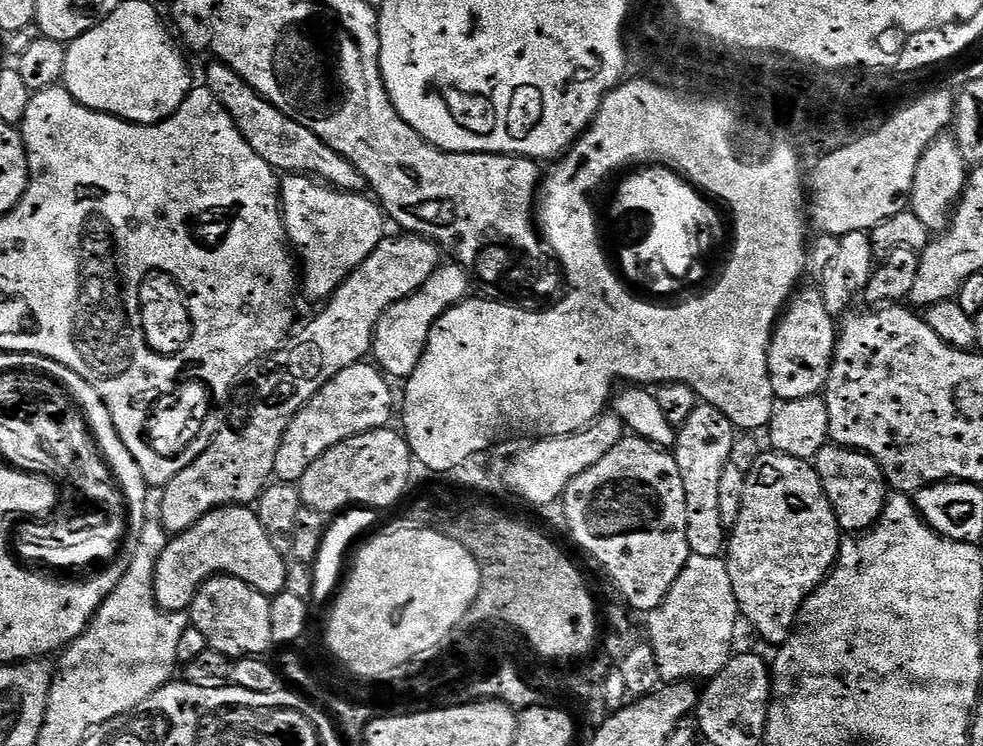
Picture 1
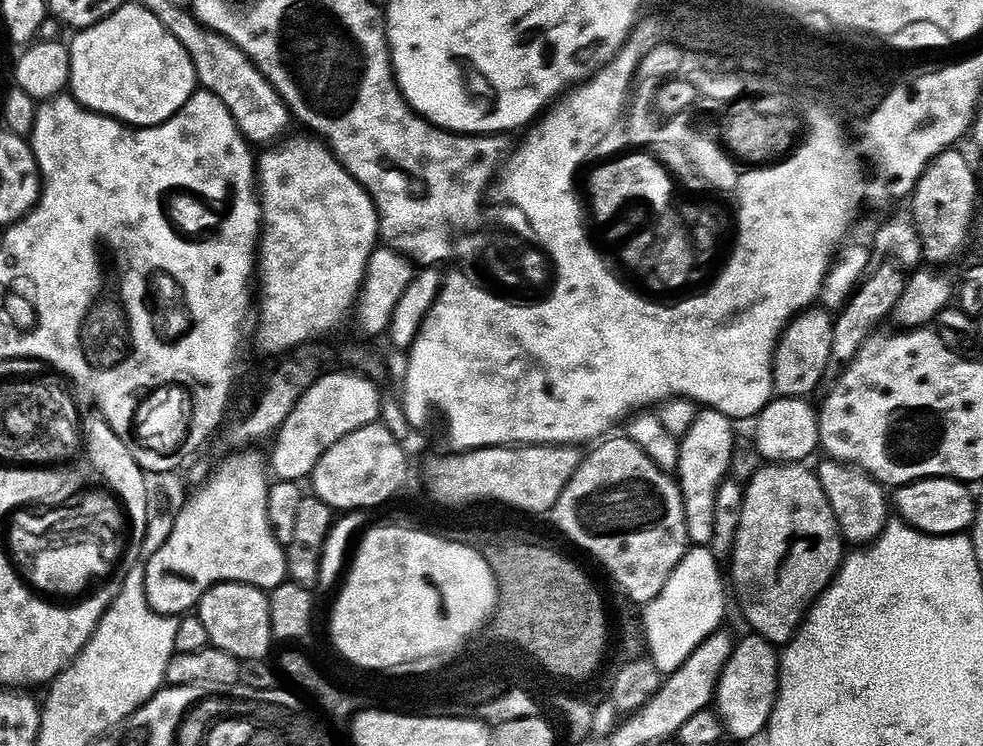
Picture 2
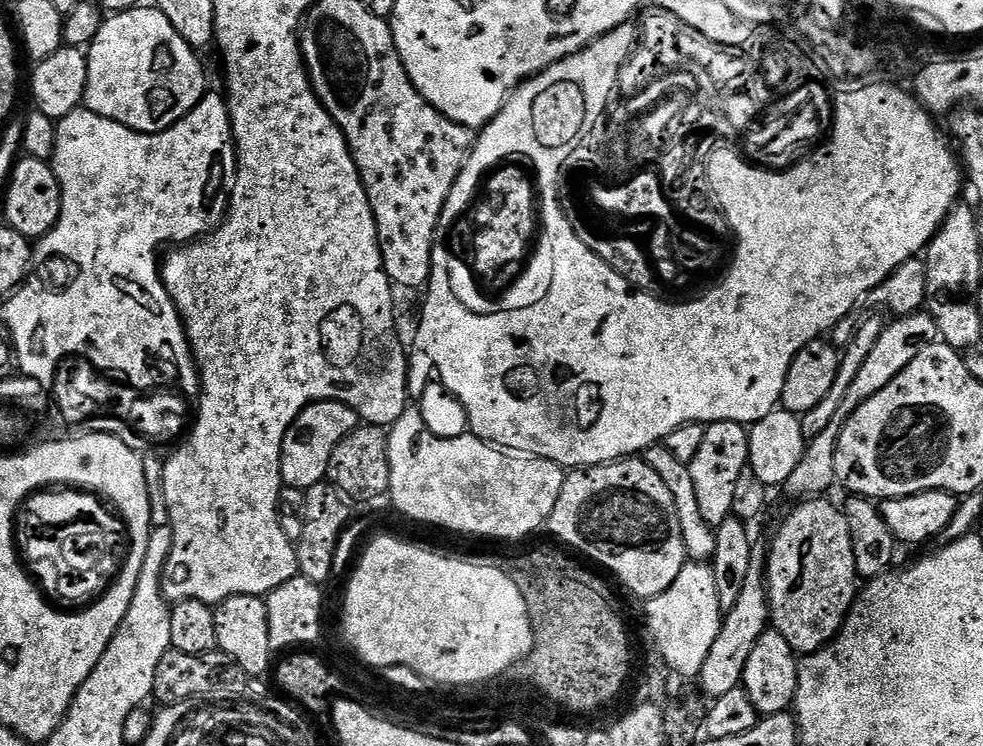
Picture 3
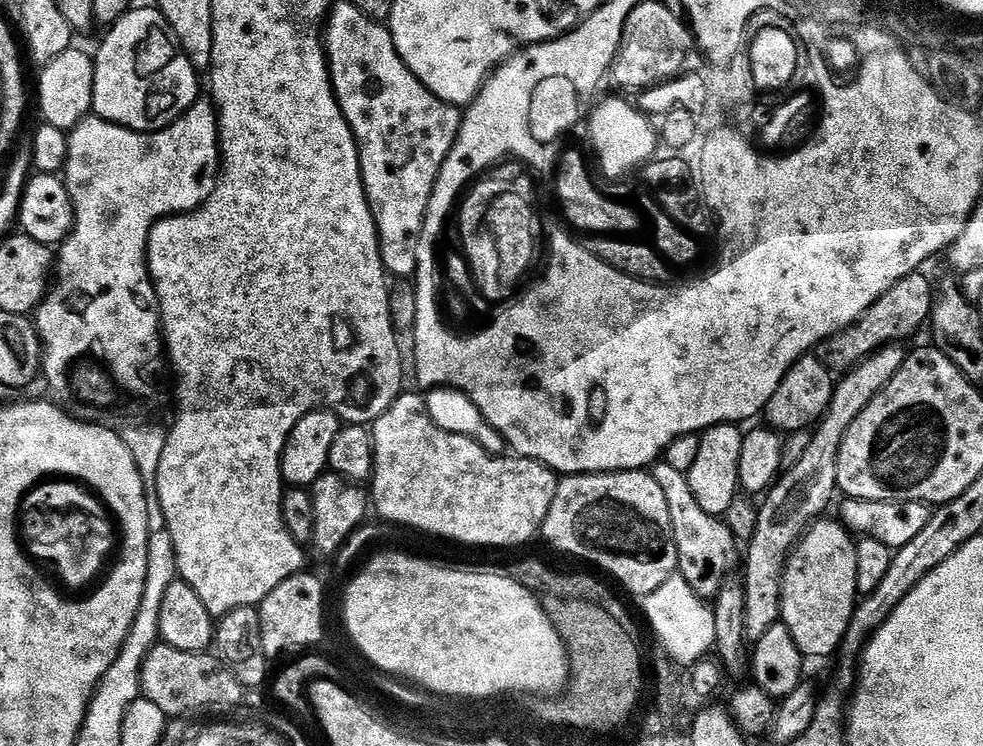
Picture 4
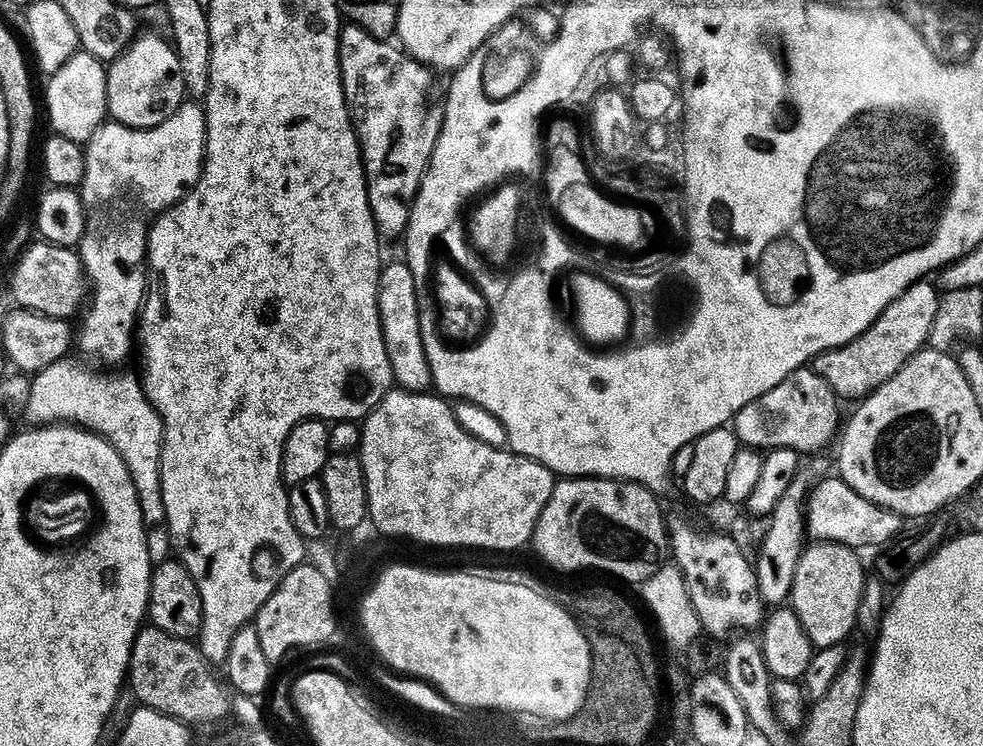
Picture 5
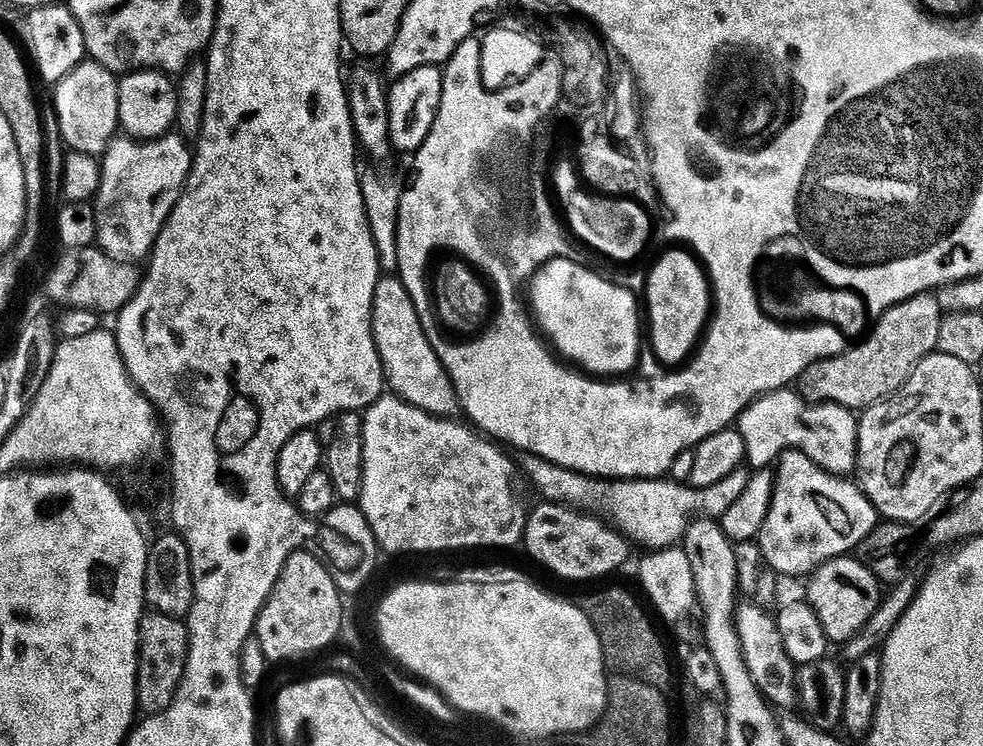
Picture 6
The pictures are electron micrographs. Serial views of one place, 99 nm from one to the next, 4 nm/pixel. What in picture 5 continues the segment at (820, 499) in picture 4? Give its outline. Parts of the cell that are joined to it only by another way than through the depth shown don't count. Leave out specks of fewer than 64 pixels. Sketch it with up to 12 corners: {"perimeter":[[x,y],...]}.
{"perimeter":[[800,474],[772,512],[754,563],[765,605],[789,603],[806,547]]}

